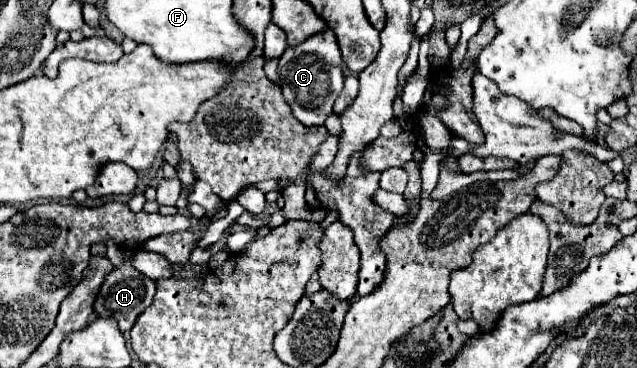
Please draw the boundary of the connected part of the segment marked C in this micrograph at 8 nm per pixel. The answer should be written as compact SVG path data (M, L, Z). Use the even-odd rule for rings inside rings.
M327 28L309 36L305 42L287 48L279 58L279 76L283 96L289 102L293 116L303 126L321 126L331 114L335 98L343 90L343 60L335 34Z

